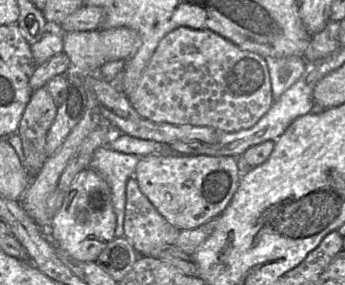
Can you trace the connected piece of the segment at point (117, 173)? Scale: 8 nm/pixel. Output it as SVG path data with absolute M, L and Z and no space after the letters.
M108 146L98 148L88 168L97 172L109 185L111 201L116 214L114 238L125 237L123 223L126 207L126 183L134 176L137 164L143 156L126 154L109 149Z

